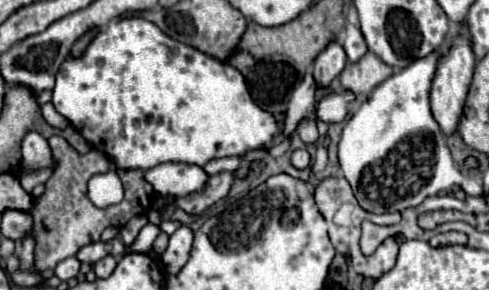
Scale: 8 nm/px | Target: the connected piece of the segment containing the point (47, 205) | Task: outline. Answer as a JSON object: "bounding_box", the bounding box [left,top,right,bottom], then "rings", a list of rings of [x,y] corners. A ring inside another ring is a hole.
{"bounding_box":[30,135,154,271],"rings":[[[52,135],[48,139],[48,145],[52,149],[52,161],[54,161],[54,173],[46,181],[46,191],[42,197],[34,201],[34,207],[30,209],[32,215],[32,231],[30,237],[36,241],[34,247],[34,271],[46,271],[54,269],[60,261],[66,257],[72,257],[78,253],[80,247],[100,241],[100,235],[104,227],[122,227],[128,223],[132,215],[146,213],[154,203],[154,189],[150,183],[146,183],[142,171],[120,171],[120,179],[124,183],[124,199],[118,205],[110,205],[106,209],[94,207],[94,203],[88,199],[88,179],[92,175],[106,171],[106,157],[92,149],[86,155],[80,155],[70,143],[58,135]]]}

